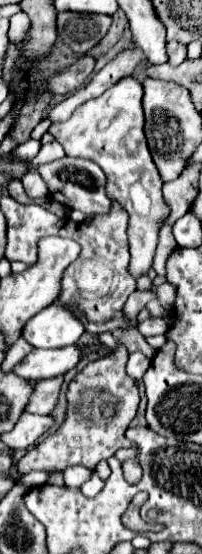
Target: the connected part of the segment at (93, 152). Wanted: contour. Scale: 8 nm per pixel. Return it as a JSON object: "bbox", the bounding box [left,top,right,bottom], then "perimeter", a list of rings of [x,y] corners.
{"bbox":[50,76,168,278],"perimeter":[[[132,76],[122,78],[118,84],[106,90],[106,94],[88,100],[86,104],[78,106],[72,114],[70,120],[66,122],[56,122],[50,126],[50,134],[64,146],[68,156],[78,156],[78,158],[88,158],[94,160],[108,176],[106,192],[108,198],[118,200],[120,206],[128,212],[128,242],[130,242],[130,274],[134,278],[140,278],[148,274],[152,268],[152,258],[156,252],[156,242],[158,242],[158,230],[164,218],[168,216],[168,206],[162,200],[162,178],[158,176],[158,168],[154,168],[154,160],[150,156],[150,148],[146,144],[144,136],[144,112],[142,112],[142,84],[134,80]]]}

